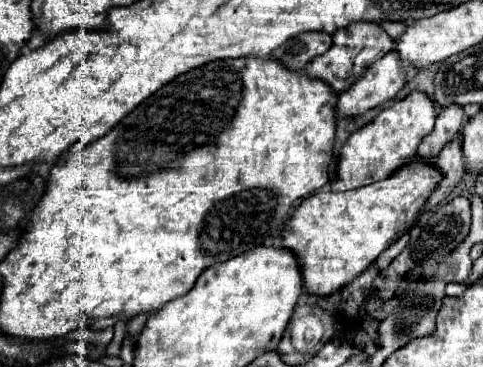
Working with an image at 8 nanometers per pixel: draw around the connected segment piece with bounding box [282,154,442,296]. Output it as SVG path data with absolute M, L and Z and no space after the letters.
M414 156L392 176L350 192L316 192L308 196L288 220L282 238L300 260L306 292L324 296L352 282L368 268L388 246L406 234L434 188L442 182L436 164Z

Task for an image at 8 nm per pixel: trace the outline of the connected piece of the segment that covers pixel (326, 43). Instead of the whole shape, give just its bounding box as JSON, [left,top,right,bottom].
[274,32,332,70]

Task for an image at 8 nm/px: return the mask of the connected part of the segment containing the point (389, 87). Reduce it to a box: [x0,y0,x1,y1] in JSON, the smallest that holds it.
[336,50,408,116]

